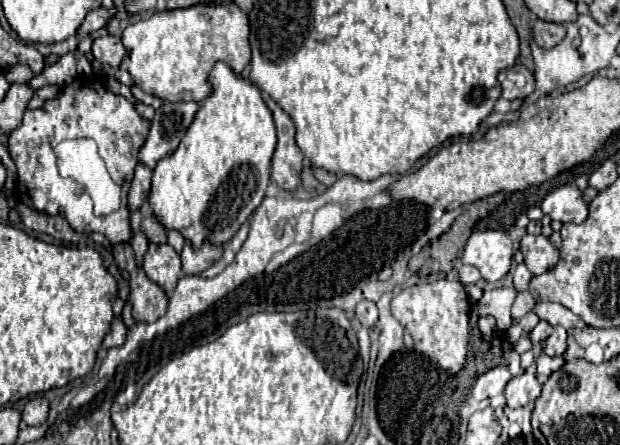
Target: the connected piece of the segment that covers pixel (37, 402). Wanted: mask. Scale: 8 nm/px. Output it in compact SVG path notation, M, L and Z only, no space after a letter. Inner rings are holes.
M35 396L25 404L21 420L25 420L27 426L41 426L47 420L47 412L49 412L49 402L43 396Z

